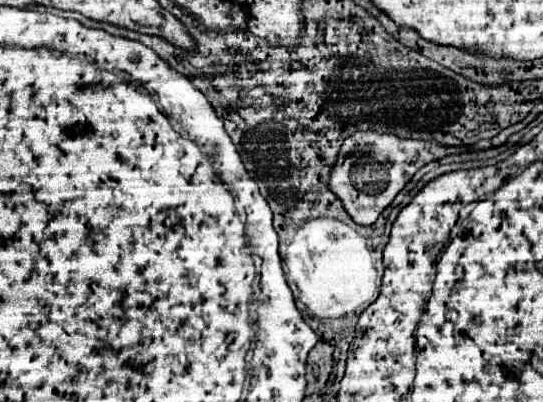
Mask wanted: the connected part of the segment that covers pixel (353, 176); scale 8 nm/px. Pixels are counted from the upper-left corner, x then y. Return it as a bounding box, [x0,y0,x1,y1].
[327,131,465,225]

